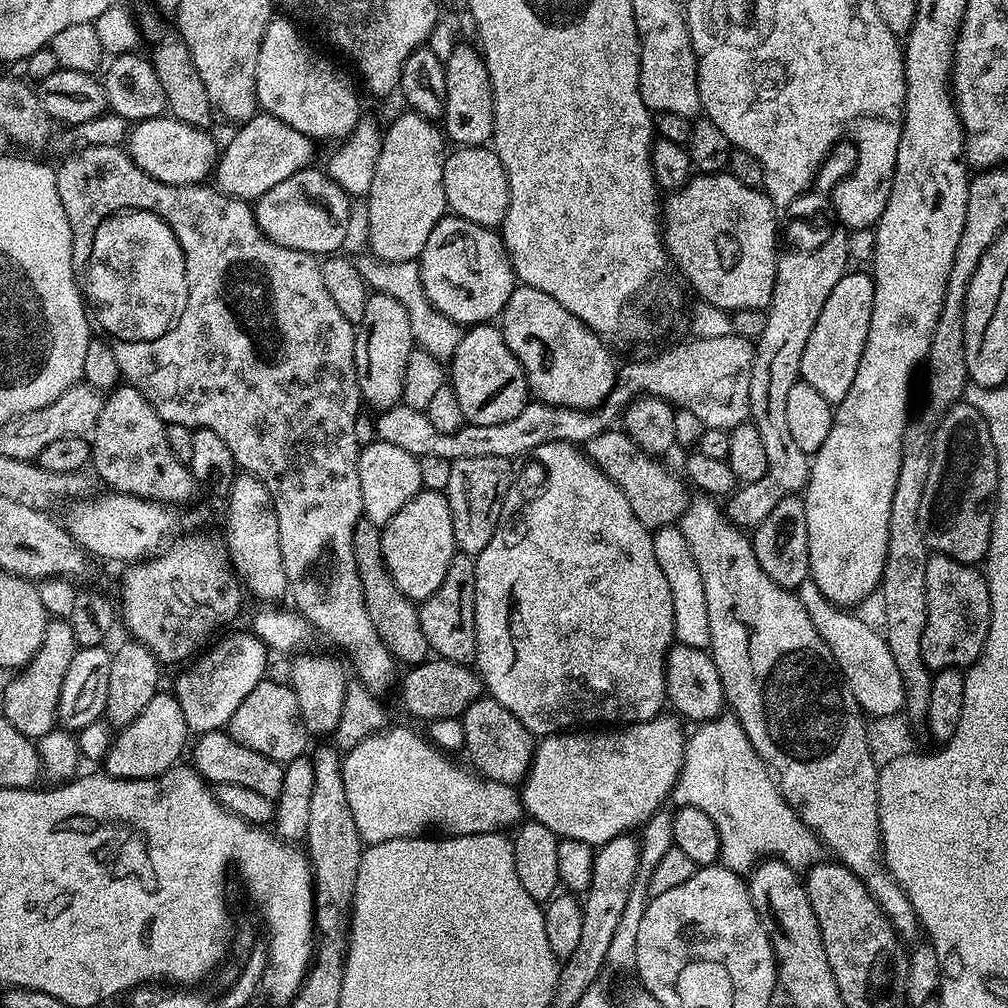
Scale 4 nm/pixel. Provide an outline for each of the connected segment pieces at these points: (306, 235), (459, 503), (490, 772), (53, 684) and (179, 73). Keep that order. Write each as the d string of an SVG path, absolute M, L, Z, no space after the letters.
M316 166L303 168L295 172L286 182L278 182L278 186L266 190L259 200L255 201L256 221L268 238L278 242L278 246L286 246L290 250L302 250L313 254L336 254L341 251L344 239L348 236L348 223L352 220L352 204L347 192L343 192L329 178L327 171L316 169Z
M458 458L452 461L446 495L454 522L454 542L463 555L475 558L486 542L490 542L513 475L513 461L506 458Z
M491 698L475 700L464 711L462 730L466 734L463 751L468 752L467 763L473 769L476 767L475 771L483 779L516 786L528 775L538 740L530 730L526 730L526 726L522 726L522 722L518 722L518 718L514 718L514 714L510 714L510 710L506 710L506 706Z
M64 618L49 619L42 646L29 664L15 673L16 676L4 688L2 715L16 727L23 736L39 738L57 727L56 707L62 690L62 680L77 650L73 625Z
M155 11L144 12L138 16L138 27L145 41L152 43L150 59L154 70L158 74L158 82L162 82L162 90L168 99L167 111L175 119L189 124L195 128L211 129L214 121L210 94L206 94L206 86L202 82L202 74L194 66L190 58L190 50L186 50L186 42L180 37L179 32L168 28L155 16Z

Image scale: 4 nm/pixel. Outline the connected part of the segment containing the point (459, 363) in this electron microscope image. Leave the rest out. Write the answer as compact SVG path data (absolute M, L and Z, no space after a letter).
M492 322L473 324L465 331L458 344L458 350L450 361L450 383L454 394L458 394L458 406L462 406L464 419L470 424L494 426L498 422L506 422L509 418L522 414L524 407L530 403L530 389L524 368L510 350L510 346L506 346L503 331Z

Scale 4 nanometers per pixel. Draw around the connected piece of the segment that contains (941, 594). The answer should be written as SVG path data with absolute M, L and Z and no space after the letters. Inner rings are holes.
M929 555L926 562L926 598L928 599L928 621L922 636L922 658L928 669L938 673L947 668L964 670L975 664L984 649L992 617L987 575L979 567L963 564L949 556Z

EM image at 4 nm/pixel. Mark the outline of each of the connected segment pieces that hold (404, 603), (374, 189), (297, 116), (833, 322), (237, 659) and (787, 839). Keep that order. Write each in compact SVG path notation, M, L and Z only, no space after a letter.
M363 518L354 526L354 566L358 566L358 578L362 582L362 594L370 622L374 622L374 630L378 630L389 654L401 665L415 666L424 663L430 656L426 634L422 634L420 609L414 601L406 598L406 594L402 594L402 590L398 590L382 558L381 531L381 525Z
M404 110L386 128L366 197L368 244L375 259L385 264L416 260L422 246L426 246L426 238L430 238L430 230L434 230L436 223L445 216L448 204L442 182L444 144L446 140L441 129L411 110Z
M274 18L266 26L266 34L262 38L262 46L258 54L258 70L256 71L256 102L265 113L277 116L286 126L294 126L302 134L306 134L313 142L320 140L343 141L356 130L362 109L356 97L356 88L344 76L339 76L324 60L319 60L312 53L312 48L304 44L300 32L291 24L291 19Z
M856 271L860 272L845 272L838 286L830 290L830 298L826 298L826 306L822 306L822 314L818 314L810 338L806 338L806 350L802 350L800 379L814 386L814 390L833 406L840 404L842 398L850 394L850 386L854 386L858 362L862 362L868 341L870 314L874 310L874 280L867 271Z
M234 632L224 637L208 654L199 655L176 682L174 695L182 706L191 733L204 735L223 729L254 687L267 675L269 649L251 632Z
M721 714L697 728L686 740L684 769L676 779L674 800L677 805L710 814L720 835L724 867L748 874L765 858L771 858L797 870L813 868L818 862L818 837L786 802L779 783L754 750L740 721L735 715Z

